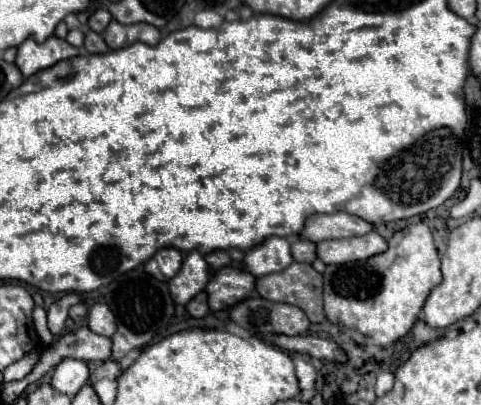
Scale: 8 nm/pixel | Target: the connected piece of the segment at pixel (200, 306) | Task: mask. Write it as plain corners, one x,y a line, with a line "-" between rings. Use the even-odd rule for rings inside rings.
201,292
197,294
189,304
187,304
187,310
193,318
203,318
205,314
209,314
209,304
207,304
207,292

